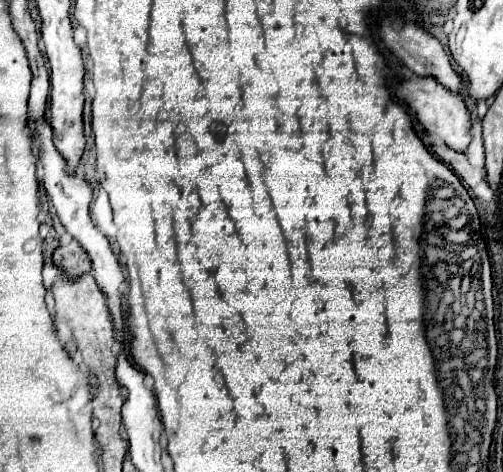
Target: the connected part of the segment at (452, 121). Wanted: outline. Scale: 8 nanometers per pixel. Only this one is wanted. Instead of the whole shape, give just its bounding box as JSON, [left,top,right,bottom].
[397,77,485,160]

